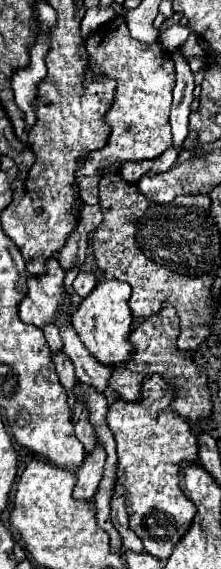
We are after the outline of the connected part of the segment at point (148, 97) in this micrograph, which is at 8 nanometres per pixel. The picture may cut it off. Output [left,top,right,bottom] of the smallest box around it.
[77,16,175,204]

